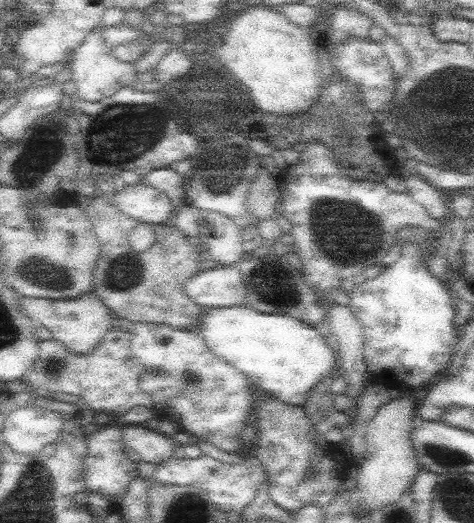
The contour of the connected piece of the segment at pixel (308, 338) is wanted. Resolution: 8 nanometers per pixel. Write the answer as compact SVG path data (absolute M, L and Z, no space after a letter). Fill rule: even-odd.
M245 306L213 308L203 314L196 332L205 340L205 344L224 362L233 366L233 369L244 373L264 392L293 406L305 406L311 389L326 375L332 374L339 365L337 353L318 328L287 314L265 314L265 312L259 314L257 310Z

